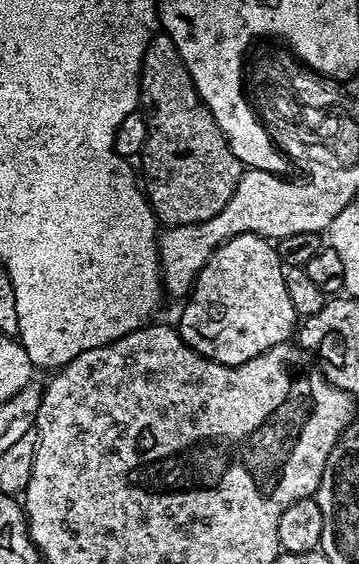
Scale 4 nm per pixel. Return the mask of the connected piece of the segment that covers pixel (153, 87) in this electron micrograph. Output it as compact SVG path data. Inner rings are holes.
M154 35L148 50L144 50L140 111L148 126L140 176L154 215L166 226L199 224L216 218L228 206L244 166L232 154L216 118L200 98L180 50L168 35Z

